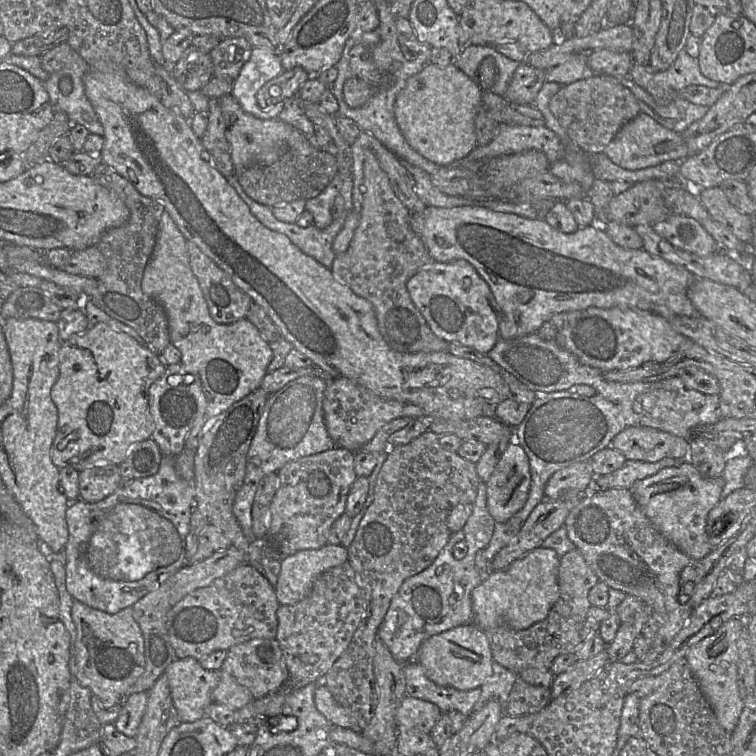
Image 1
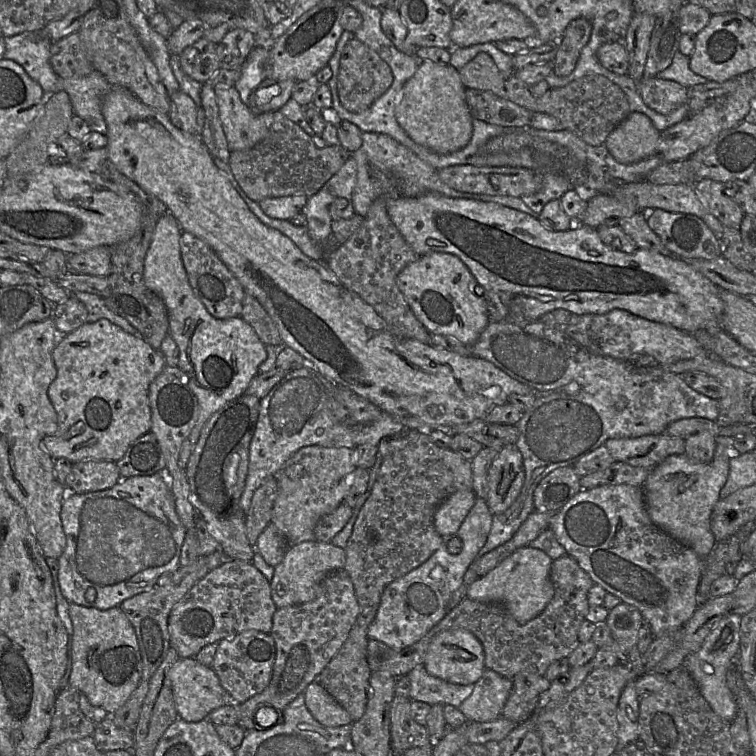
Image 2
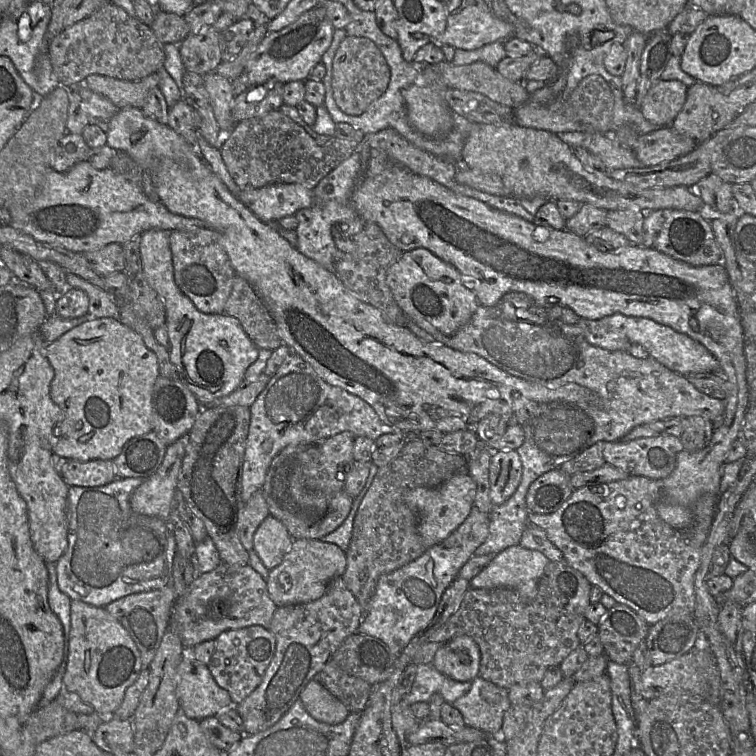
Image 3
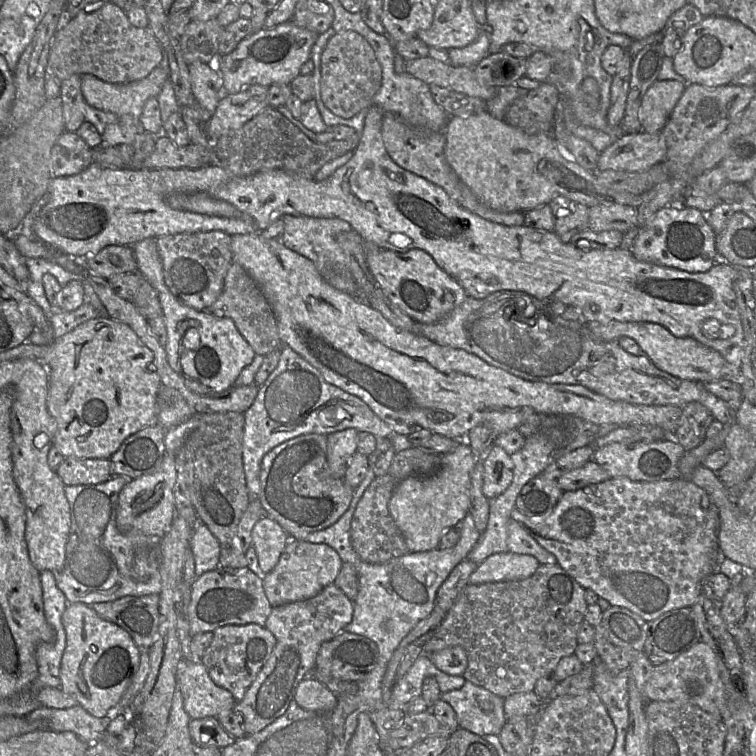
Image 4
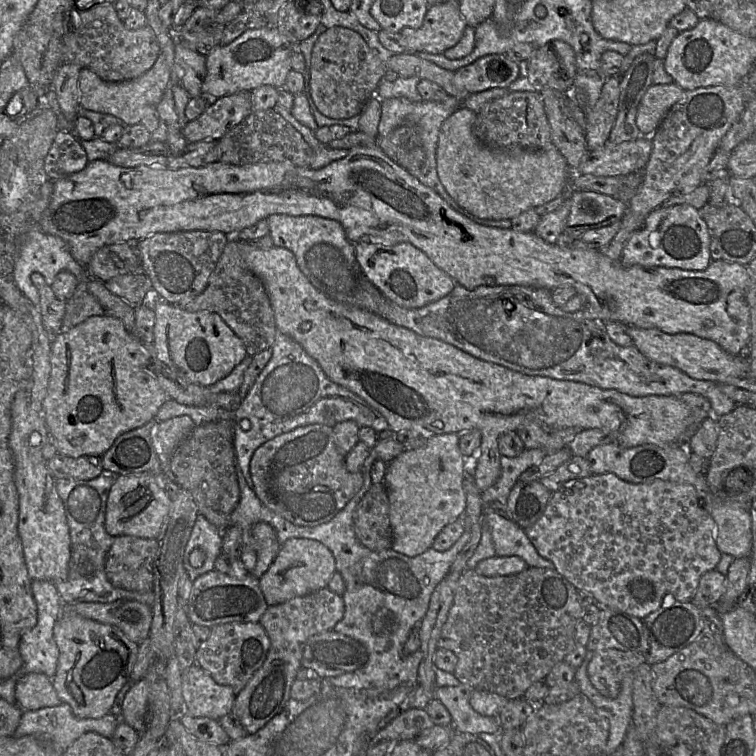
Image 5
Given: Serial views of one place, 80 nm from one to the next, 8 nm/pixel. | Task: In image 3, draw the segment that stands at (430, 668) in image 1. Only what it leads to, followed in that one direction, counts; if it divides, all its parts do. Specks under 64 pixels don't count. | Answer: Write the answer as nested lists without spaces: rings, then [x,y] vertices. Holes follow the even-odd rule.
[[[461,635],[442,645],[431,664],[452,680],[471,683],[478,677],[480,660],[477,643],[471,637]]]

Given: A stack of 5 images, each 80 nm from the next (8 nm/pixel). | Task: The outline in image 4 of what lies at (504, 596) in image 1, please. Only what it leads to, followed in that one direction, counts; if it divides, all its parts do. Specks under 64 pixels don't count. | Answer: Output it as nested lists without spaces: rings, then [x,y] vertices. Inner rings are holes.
[[[501,552],[478,564],[469,578],[469,583],[478,585],[520,580],[530,577],[539,566],[539,561],[531,555]]]

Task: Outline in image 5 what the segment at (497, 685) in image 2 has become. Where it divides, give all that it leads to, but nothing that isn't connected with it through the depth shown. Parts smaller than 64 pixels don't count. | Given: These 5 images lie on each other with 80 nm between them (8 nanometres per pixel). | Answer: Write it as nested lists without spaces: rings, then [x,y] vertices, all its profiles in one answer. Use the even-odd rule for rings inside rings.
[[[470,686],[436,687],[433,699],[439,700],[449,711],[452,718],[452,729],[477,736],[479,733],[498,735],[500,724],[498,718],[478,714],[471,707],[469,697],[472,692]]]

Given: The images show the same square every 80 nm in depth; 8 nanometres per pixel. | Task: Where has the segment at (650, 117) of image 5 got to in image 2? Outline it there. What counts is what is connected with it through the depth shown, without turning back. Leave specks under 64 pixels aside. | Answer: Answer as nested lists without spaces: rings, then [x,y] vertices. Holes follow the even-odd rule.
[[[652,77],[641,79],[637,85],[643,102],[663,115],[671,113],[688,100],[688,89],[672,80]]]

